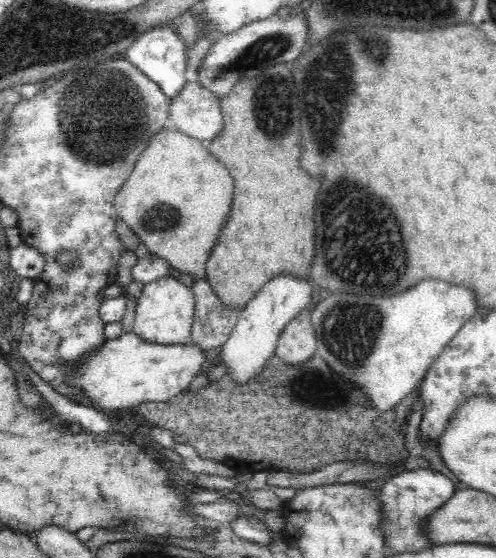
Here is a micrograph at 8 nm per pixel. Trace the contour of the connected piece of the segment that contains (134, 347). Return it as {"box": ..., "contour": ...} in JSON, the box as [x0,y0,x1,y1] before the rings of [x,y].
{"box":[64,332,206,412],"contour":[[[123,332],[119,337],[114,338],[114,339],[109,339],[106,341],[106,343],[102,343],[102,347],[100,347],[100,349],[94,349],[94,351],[90,351],[90,353],[88,353],[88,355],[86,355],[86,357],[84,357],[84,359],[82,359],[82,361],[78,361],[78,363],[74,363],[74,365],[70,365],[70,367],[67,367],[67,365],[64,364],[64,366],[66,366],[66,373],[64,373],[64,376],[66,376],[66,378],[68,378],[68,382],[70,382],[70,386],[78,386],[78,388],[80,388],[80,390],[82,390],[82,396],[86,395],[86,397],[88,397],[88,399],[90,399],[90,401],[92,401],[92,406],[95,406],[97,409],[100,409],[102,412],[104,411],[120,411],[120,409],[128,409],[131,407],[135,407],[137,405],[146,403],[146,402],[165,402],[168,401],[170,398],[173,398],[175,395],[180,394],[181,392],[184,392],[186,390],[186,387],[188,387],[188,385],[190,385],[190,382],[198,377],[198,371],[200,371],[200,369],[202,369],[202,365],[204,365],[204,361],[206,361],[206,351],[202,350],[202,348],[200,348],[200,346],[196,346],[192,343],[190,344],[156,344],[156,343],[150,343],[146,340],[144,340],[144,338],[140,338],[140,336],[134,334],[134,332]]]}

